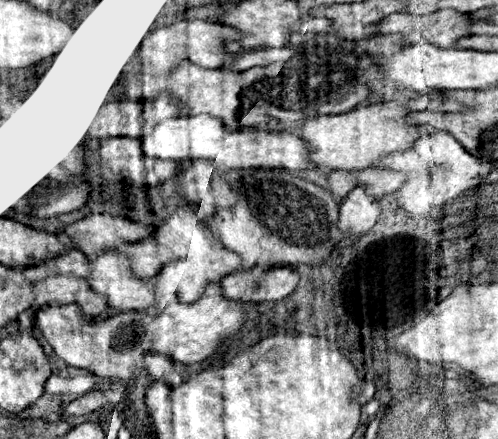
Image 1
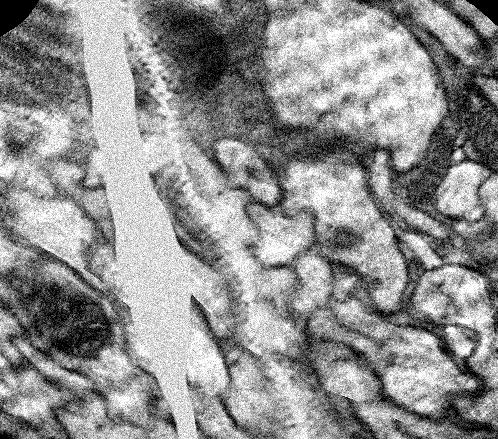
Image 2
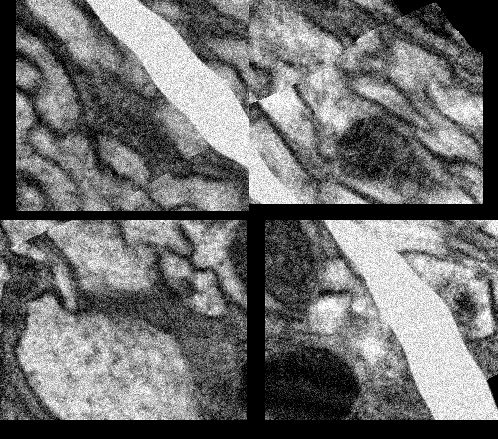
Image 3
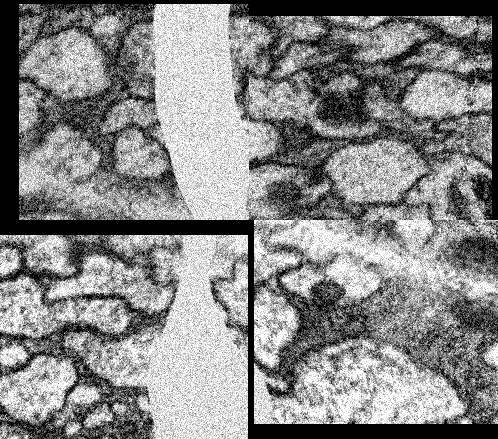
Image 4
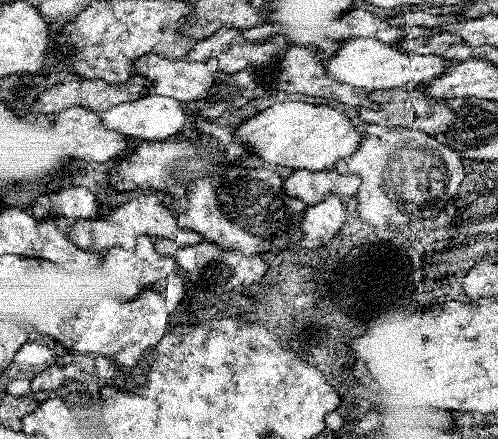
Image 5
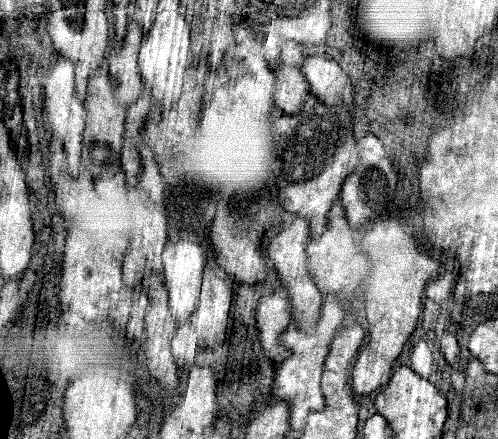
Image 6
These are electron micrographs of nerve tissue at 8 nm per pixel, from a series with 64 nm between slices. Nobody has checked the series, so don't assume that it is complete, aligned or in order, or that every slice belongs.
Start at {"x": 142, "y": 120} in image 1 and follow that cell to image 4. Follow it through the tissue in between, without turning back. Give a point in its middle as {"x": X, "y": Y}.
{"x": 141, "y": 113}

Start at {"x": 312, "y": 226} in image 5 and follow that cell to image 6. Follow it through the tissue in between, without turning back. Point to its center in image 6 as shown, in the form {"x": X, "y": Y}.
{"x": 328, "y": 81}

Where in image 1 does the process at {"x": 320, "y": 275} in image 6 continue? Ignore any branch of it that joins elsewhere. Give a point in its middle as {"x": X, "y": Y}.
{"x": 197, "y": 258}

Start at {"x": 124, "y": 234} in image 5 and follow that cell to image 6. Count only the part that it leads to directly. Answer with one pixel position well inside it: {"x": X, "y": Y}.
{"x": 287, "y": 248}

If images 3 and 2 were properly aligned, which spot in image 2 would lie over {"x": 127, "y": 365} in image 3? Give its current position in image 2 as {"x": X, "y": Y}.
{"x": 336, "y": 91}

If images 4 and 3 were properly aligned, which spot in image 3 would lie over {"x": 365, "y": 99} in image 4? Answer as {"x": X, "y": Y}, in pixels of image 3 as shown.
{"x": 390, "y": 165}

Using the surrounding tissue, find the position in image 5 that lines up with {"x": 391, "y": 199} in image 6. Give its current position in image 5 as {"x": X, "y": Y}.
{"x": 201, "y": 292}

